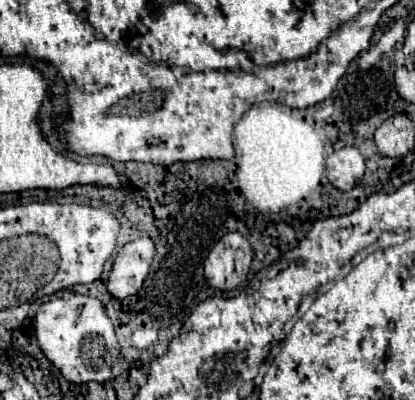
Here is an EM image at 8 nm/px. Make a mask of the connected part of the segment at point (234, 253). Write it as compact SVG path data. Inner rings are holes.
M226 233L204 261L204 277L210 287L230 291L248 277L250 263L250 243L240 233Z

